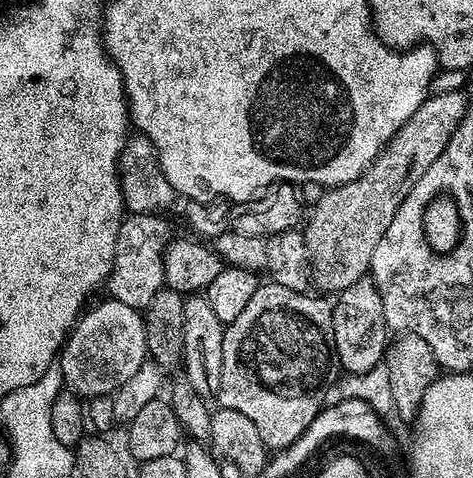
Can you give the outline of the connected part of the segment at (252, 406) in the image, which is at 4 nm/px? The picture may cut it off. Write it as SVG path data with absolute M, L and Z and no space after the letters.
M279 281L260 285L254 297L250 298L250 303L246 305L237 319L233 323L227 324L224 328L224 340L222 341L222 369L221 376L218 377L218 387L214 394L217 404L226 409L235 409L238 413L242 413L258 428L258 433L262 437L265 447L273 452L279 453L285 447L289 447L294 440L302 437L302 433L308 428L317 415L322 410L324 399L324 382L328 379L328 370L331 369L332 363L334 367L334 321L332 320L332 303L329 300L315 299L314 296L308 295L304 291L295 291L294 289L286 289Z

